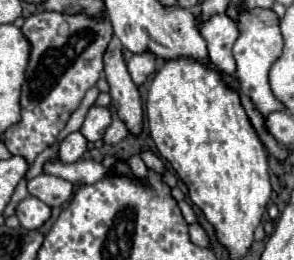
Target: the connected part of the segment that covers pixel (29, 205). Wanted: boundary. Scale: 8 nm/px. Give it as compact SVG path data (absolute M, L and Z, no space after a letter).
M28 196L28 198L24 198L18 204L16 214L20 218L22 228L26 228L26 230L38 230L50 218L52 210L42 200L38 200L34 196Z

